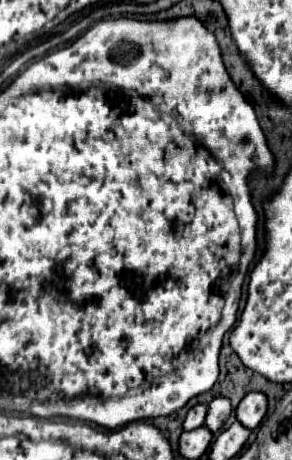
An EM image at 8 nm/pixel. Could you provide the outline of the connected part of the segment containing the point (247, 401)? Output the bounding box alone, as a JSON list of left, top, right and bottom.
[236,393,268,429]

